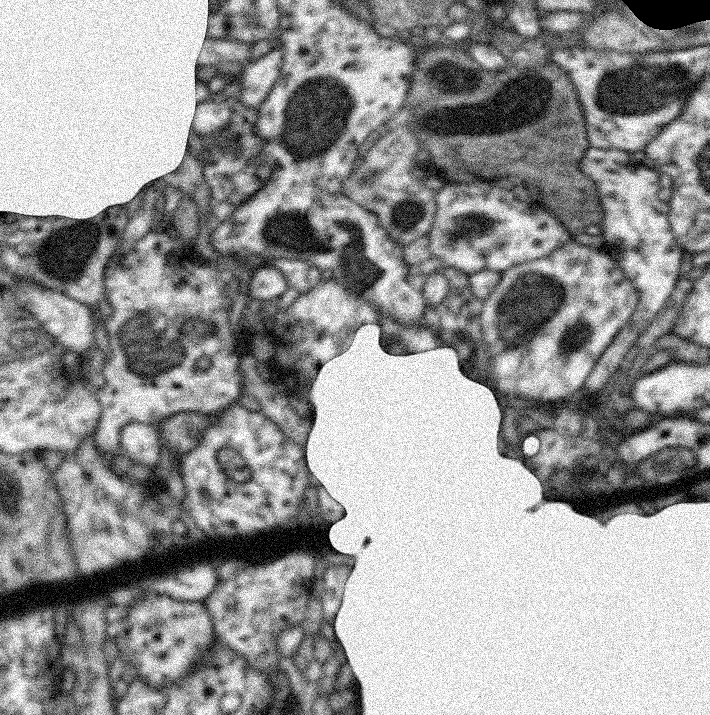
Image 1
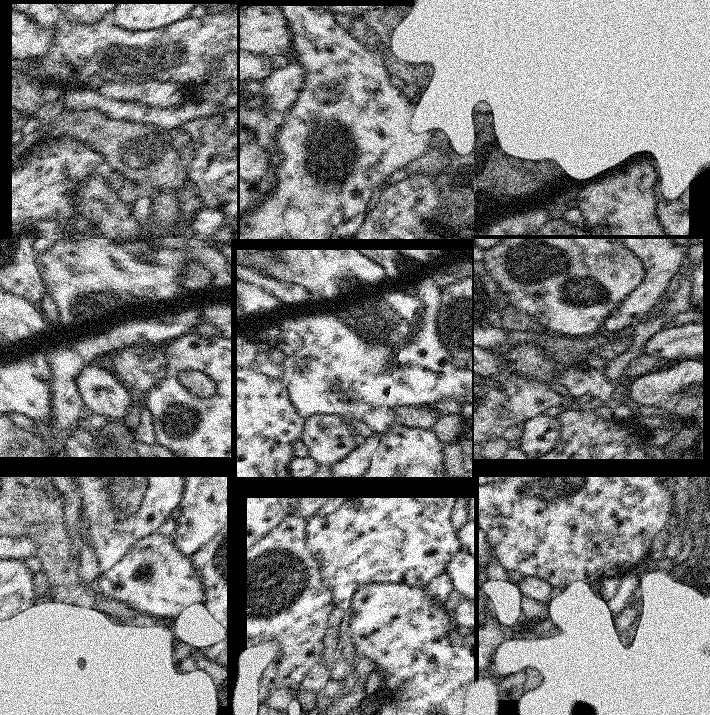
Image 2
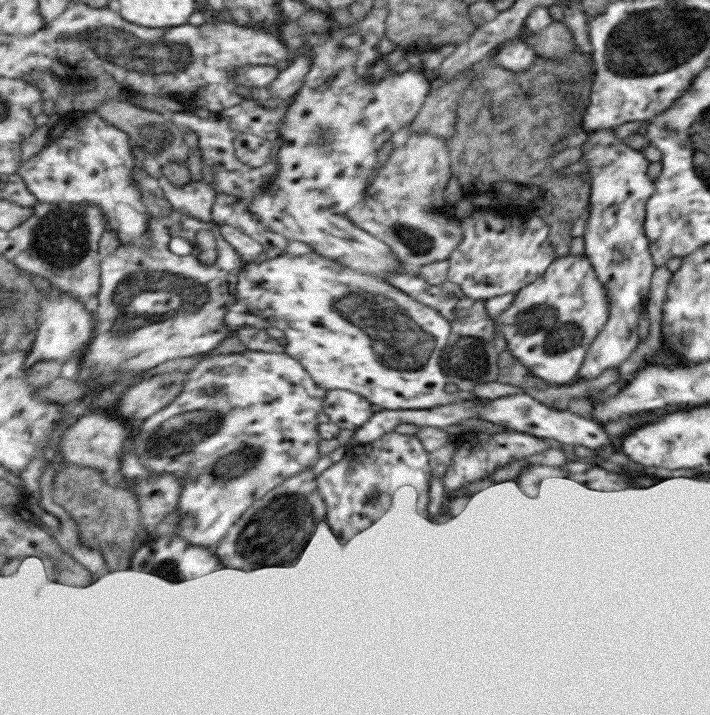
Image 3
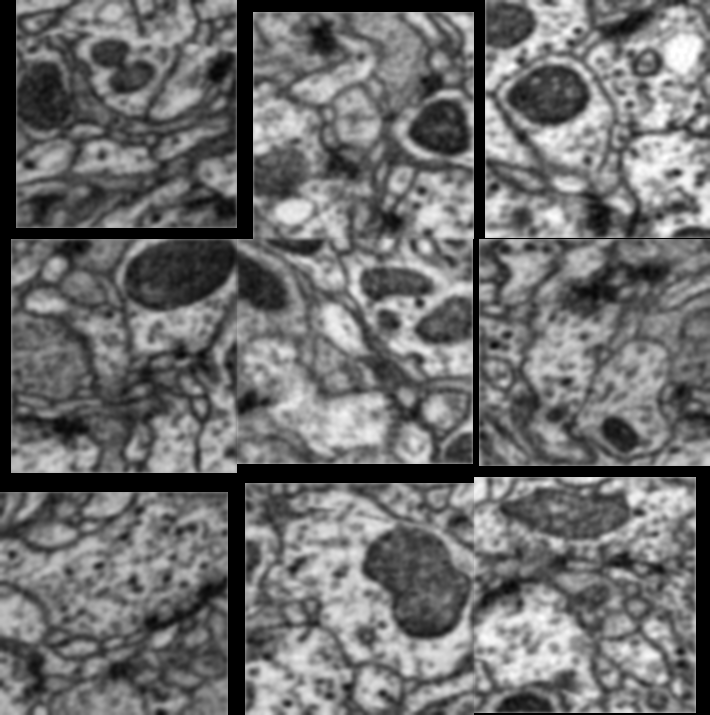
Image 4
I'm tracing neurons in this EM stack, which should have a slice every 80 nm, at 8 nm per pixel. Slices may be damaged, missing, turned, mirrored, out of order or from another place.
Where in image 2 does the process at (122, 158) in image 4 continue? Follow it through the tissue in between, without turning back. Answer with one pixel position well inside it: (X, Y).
(353, 346)

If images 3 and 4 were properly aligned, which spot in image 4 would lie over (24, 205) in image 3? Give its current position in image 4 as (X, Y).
(483, 689)

